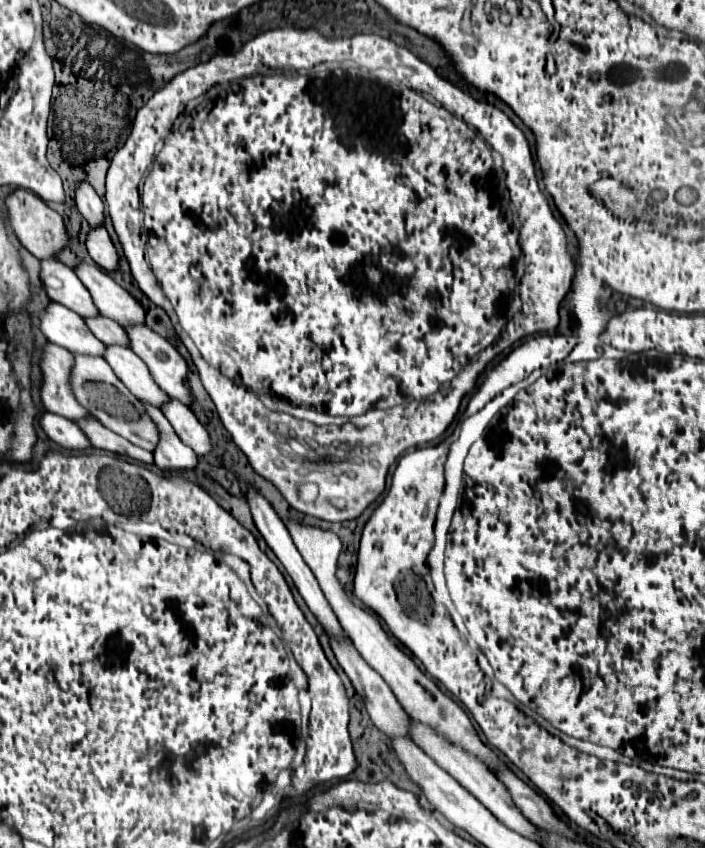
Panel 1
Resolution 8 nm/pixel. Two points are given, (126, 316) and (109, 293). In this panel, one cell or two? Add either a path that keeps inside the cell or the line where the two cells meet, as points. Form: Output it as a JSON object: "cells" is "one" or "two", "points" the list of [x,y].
{"cells":"one","points":[[113,307]]}

